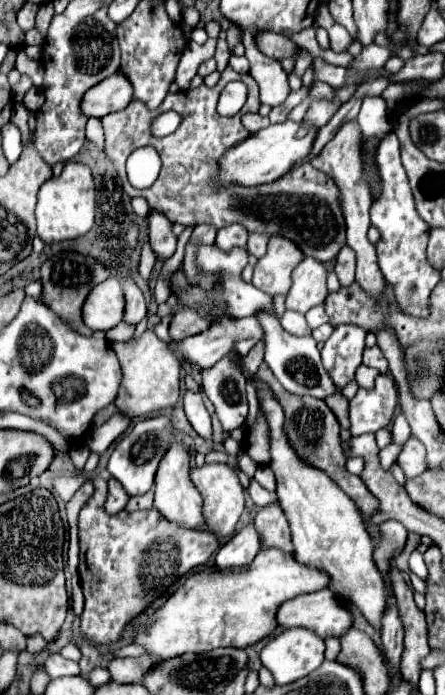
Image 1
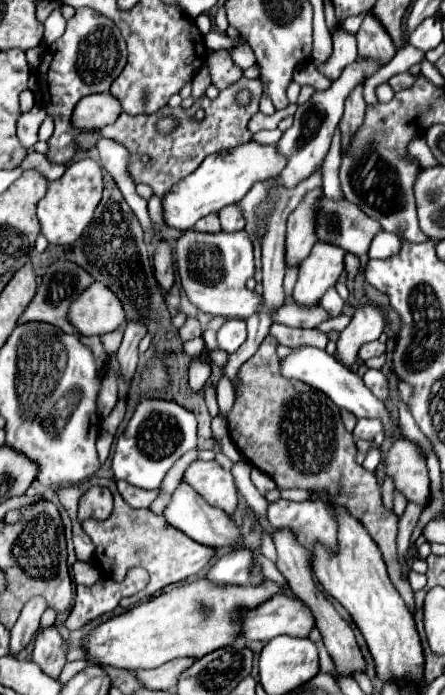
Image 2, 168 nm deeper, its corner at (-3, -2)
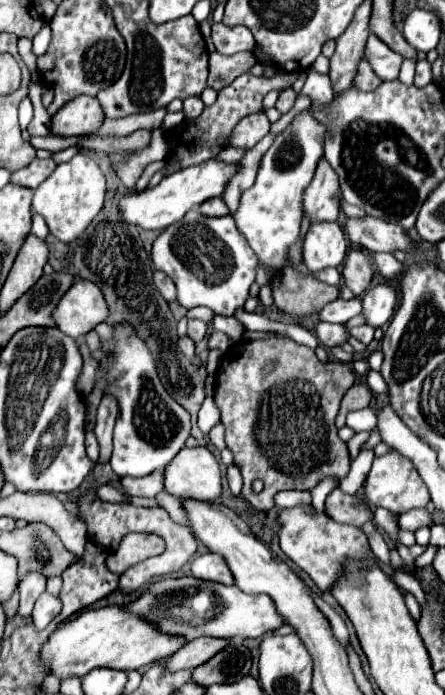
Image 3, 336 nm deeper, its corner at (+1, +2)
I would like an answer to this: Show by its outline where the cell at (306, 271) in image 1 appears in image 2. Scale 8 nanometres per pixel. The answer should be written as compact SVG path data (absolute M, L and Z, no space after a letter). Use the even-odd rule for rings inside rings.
M318 241L310 255L300 263L298 283L294 287L294 301L300 305L316 305L318 299L332 287L344 271L346 251L338 245Z

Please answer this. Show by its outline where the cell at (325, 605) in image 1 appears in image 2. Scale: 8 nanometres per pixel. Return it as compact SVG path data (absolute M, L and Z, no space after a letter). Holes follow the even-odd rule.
M282 593L242 613L242 637L248 641L270 641L278 635L308 637L314 617L300 601Z

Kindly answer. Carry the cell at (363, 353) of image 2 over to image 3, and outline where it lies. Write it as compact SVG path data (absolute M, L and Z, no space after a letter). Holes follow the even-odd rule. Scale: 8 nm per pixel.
M362 325L362 327L354 327L354 329L350 329L350 335L356 337L360 343L370 345L370 341L374 339L374 329L368 327L368 325Z

